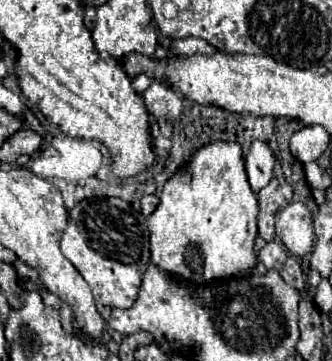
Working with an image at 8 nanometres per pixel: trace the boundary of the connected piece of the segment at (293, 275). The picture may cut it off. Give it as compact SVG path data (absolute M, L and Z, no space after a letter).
M290 256L284 266L280 268L280 276L286 280L286 284L298 292L304 292L304 278L302 278L302 270L300 264L294 256Z

